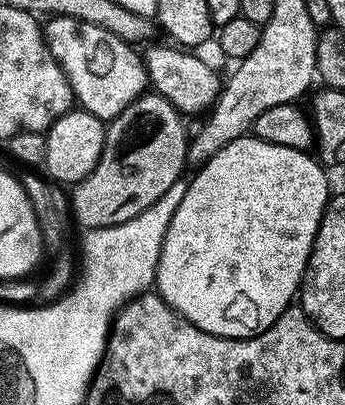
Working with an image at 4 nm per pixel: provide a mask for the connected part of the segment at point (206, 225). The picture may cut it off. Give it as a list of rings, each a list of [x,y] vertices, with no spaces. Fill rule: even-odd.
[[[244,136],[233,140],[217,156],[194,171],[195,179],[187,182],[187,191],[177,204],[177,212],[173,212],[173,220],[169,220],[169,228],[165,232],[165,240],[161,244],[161,256],[155,273],[154,289],[185,320],[189,320],[197,328],[222,338],[252,338],[255,334],[265,332],[275,321],[287,311],[287,307],[296,301],[300,286],[303,285],[303,273],[313,248],[313,240],[317,236],[317,228],[321,224],[323,214],[327,210],[329,193],[327,194],[327,174],[322,170],[318,157],[305,150],[285,148],[281,144],[269,144],[254,136]]]

